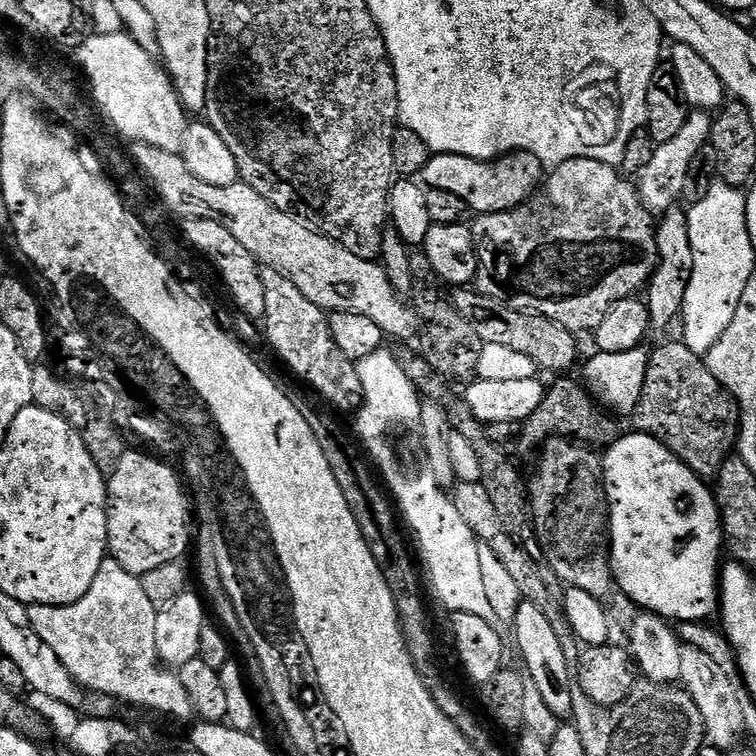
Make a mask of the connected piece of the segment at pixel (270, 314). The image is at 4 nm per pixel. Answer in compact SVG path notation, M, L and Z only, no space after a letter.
M261 267L262 286L266 286L266 310L262 317L268 344L284 359L284 364L296 376L301 376L318 395L329 400L340 412L355 413L364 401L362 383L354 361L338 350L330 334L328 316L290 278L278 270Z

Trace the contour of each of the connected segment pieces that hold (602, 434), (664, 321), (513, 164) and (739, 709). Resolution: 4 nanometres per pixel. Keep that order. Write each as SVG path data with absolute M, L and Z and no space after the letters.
M556 378L556 380L547 385L544 397L542 398L541 405L538 406L532 414L530 414L528 420L523 421L522 428L524 433L519 433L518 444L524 448L533 448L533 450L539 449L543 445L545 440L549 440L552 436L562 436L565 440L570 440L578 444L585 445L593 450L607 449L608 445L614 443L615 440L620 439L622 435L622 429L615 424L613 417L609 415L607 411L596 403L595 400L588 393L588 389L583 383L577 382L575 384L572 380L564 380L568 378Z
M678 204L672 205L657 223L656 245L658 246L659 262L654 275L649 280L644 295L644 302L650 316L649 327L655 332L666 329L672 319L679 317L683 311L686 286L693 274L693 247L690 246L689 222L687 211Z
M438 152L426 162L419 179L425 189L446 190L462 198L473 213L489 216L495 212L509 212L525 204L539 189L545 172L544 165L529 152L506 152L495 158Z
M683 645L679 683L684 691L690 694L690 698L694 698L698 714L702 714L707 743L714 748L731 750L741 743L740 735L744 732L744 704L736 693L737 681L728 677L727 670L712 655L709 650L698 650L692 645Z

